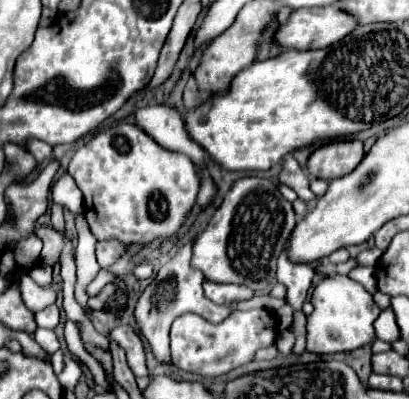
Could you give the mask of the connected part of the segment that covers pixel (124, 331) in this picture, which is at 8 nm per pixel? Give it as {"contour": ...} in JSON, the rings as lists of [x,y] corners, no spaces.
{"contour":[[[116,326],[110,332],[110,338],[114,342],[120,342],[120,348],[126,352],[126,362],[134,376],[148,376],[146,370],[146,356],[144,356],[144,346],[140,336],[134,332],[132,326]]]}

